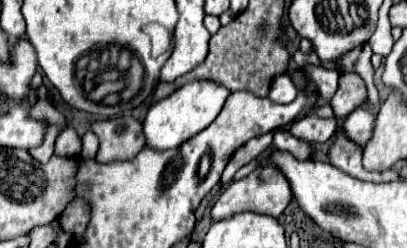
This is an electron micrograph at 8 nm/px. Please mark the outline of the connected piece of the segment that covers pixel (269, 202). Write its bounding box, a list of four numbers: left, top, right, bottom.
[211,163,293,221]

